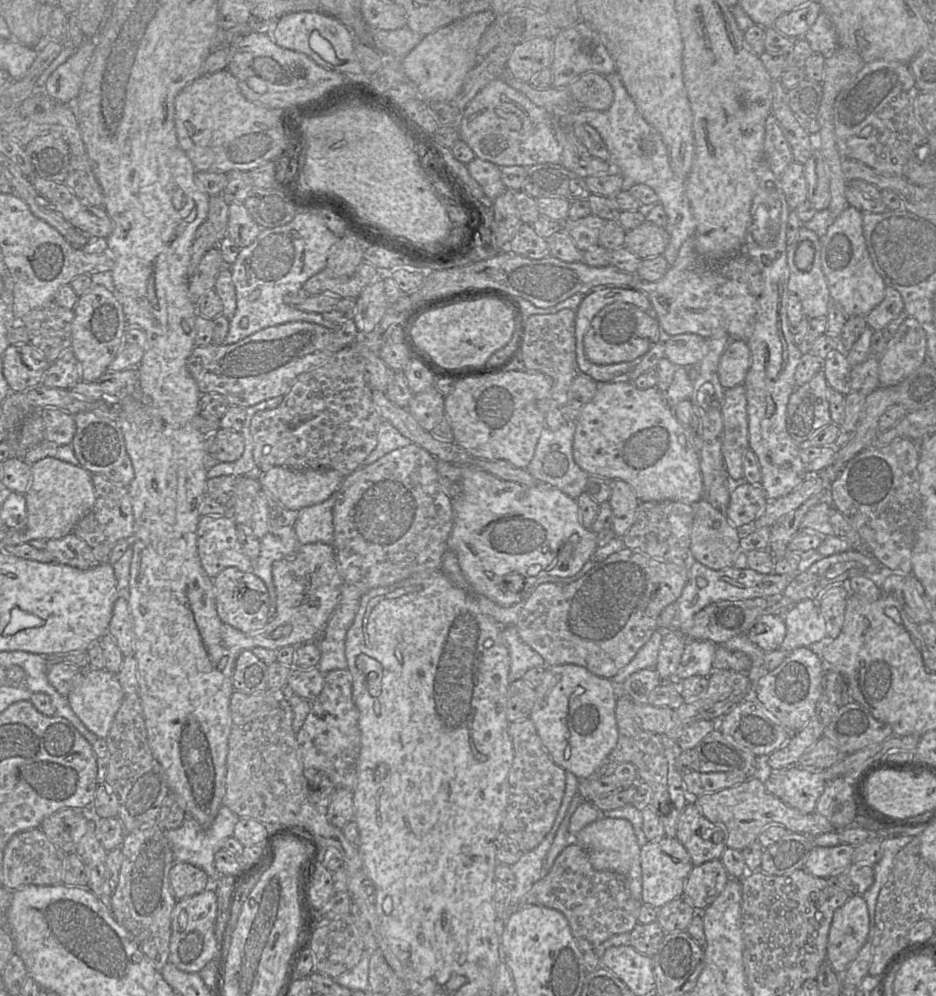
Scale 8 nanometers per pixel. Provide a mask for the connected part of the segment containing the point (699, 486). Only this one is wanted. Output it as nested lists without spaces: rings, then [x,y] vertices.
[[[604,382],[575,421],[573,458],[589,475],[622,480],[634,490],[640,502],[682,502],[694,504],[702,499],[703,480],[700,459],[691,433],[678,421],[663,392],[655,388],[638,389],[631,383]]]

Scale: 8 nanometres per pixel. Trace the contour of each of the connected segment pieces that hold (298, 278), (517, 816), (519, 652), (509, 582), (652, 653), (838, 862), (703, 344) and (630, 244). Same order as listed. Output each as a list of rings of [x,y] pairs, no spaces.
[[[297,213],[295,217],[293,218],[292,221],[290,221],[287,224],[281,225],[281,226],[276,226],[274,228],[268,228],[268,229],[262,229],[259,235],[256,237],[256,239],[253,241],[252,244],[249,246],[241,248],[236,260],[234,263],[229,265],[229,269],[231,271],[232,275],[232,280],[235,285],[235,292],[236,292],[236,299],[237,299],[237,306],[234,315],[229,319],[229,330],[227,333],[227,336],[224,340],[224,344],[233,344],[236,343],[245,337],[270,326],[276,326],[280,324],[284,324],[287,322],[294,322],[294,321],[306,321],[306,322],[311,322],[315,324],[319,324],[321,326],[324,326],[326,328],[340,328],[340,326],[352,326],[352,325],[339,325],[336,322],[327,320],[323,317],[322,314],[320,313],[314,313],[314,312],[305,312],[300,309],[298,309],[295,306],[289,305],[285,303],[284,297],[289,293],[289,292],[294,292],[301,287],[303,287],[304,283],[313,275],[319,273],[320,271],[323,271],[326,267],[327,264],[327,259],[330,254],[330,249],[332,246],[336,243],[337,237],[335,234],[327,228],[327,226],[324,224],[323,220],[313,214],[309,213]]]
[[[531,719],[509,723],[508,733],[514,758],[508,774],[509,797],[501,830],[527,852],[537,847],[552,829],[565,793],[567,772],[551,759]]]
[[[514,625],[504,626],[502,637],[509,653],[508,680],[510,683],[522,679],[523,675],[531,668],[545,667],[543,657],[522,641]]]
[[[475,467],[461,468],[463,482],[461,491],[453,499],[453,526],[448,549],[456,554],[461,570],[476,593],[503,607],[524,602],[535,587],[541,585],[537,584],[539,579],[575,575],[597,548],[596,533],[579,521],[576,499],[542,482],[527,486]]]
[[[657,629],[651,638],[639,649],[632,660],[610,678],[612,684],[620,686],[633,673],[642,669],[654,669],[657,663],[662,637],[663,631]]]
[[[848,843],[831,847],[815,846],[804,868],[813,876],[828,878],[852,863],[853,850],[854,847]]]
[[[696,334],[667,337],[663,342],[665,358],[676,366],[698,366],[708,353],[709,340]]]
[[[645,221],[626,231],[624,246],[641,260],[663,255],[668,245],[668,233],[662,227]]]

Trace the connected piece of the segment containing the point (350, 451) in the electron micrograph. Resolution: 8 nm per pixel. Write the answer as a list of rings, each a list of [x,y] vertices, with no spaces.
[[[347,346],[323,364],[300,374],[276,408],[256,412],[250,418],[248,428],[253,441],[253,459],[258,472],[283,466],[293,470],[333,469],[347,476],[363,467],[364,460],[376,447],[381,419],[361,361],[355,349]]]

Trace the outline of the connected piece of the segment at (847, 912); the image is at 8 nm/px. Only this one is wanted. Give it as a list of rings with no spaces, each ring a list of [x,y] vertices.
[[[851,895],[837,908],[831,922],[827,942],[827,963],[842,975],[867,943],[870,915],[861,895]]]

